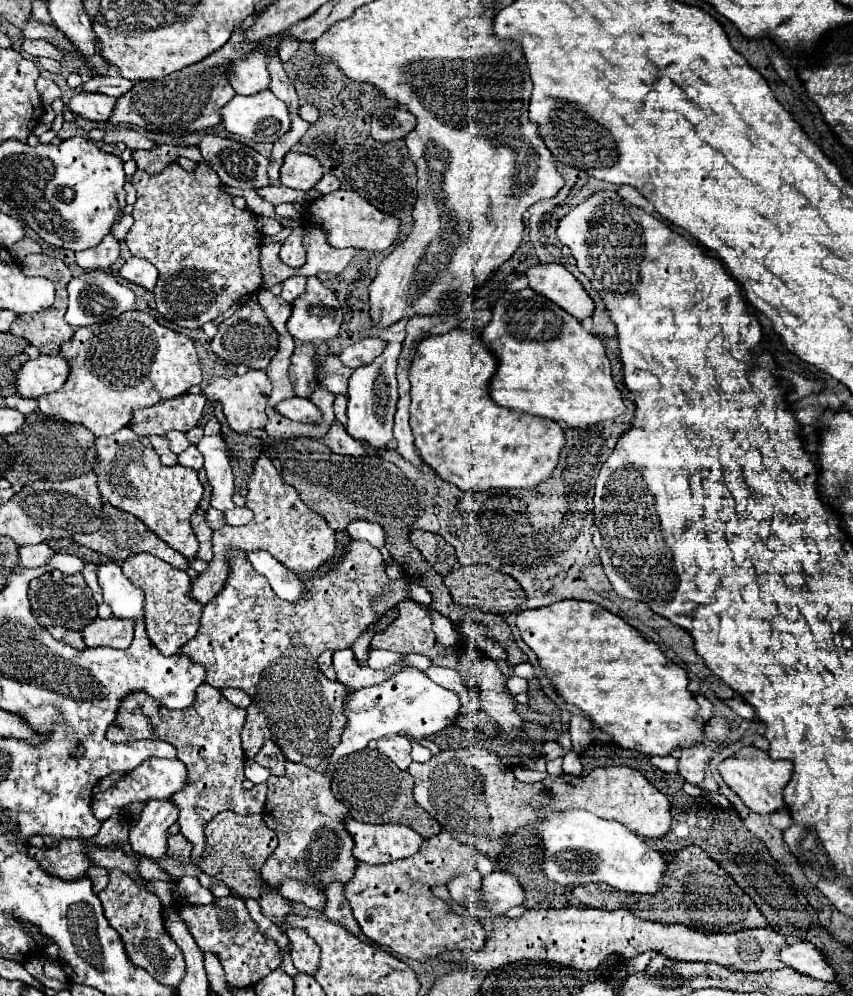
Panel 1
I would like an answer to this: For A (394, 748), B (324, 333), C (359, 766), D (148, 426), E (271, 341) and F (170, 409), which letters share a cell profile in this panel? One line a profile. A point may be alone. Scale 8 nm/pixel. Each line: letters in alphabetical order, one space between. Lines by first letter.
A
B
C
D F
E

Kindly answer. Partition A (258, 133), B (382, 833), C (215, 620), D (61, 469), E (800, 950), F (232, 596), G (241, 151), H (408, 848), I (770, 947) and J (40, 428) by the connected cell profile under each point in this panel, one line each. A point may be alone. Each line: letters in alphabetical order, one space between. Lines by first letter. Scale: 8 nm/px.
A
B H
C F
D J
E
G
I

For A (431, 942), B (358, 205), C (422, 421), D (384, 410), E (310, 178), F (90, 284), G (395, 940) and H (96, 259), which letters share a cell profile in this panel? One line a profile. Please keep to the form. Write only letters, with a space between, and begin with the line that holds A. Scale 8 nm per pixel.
A G
B
C
D
E
F
H

